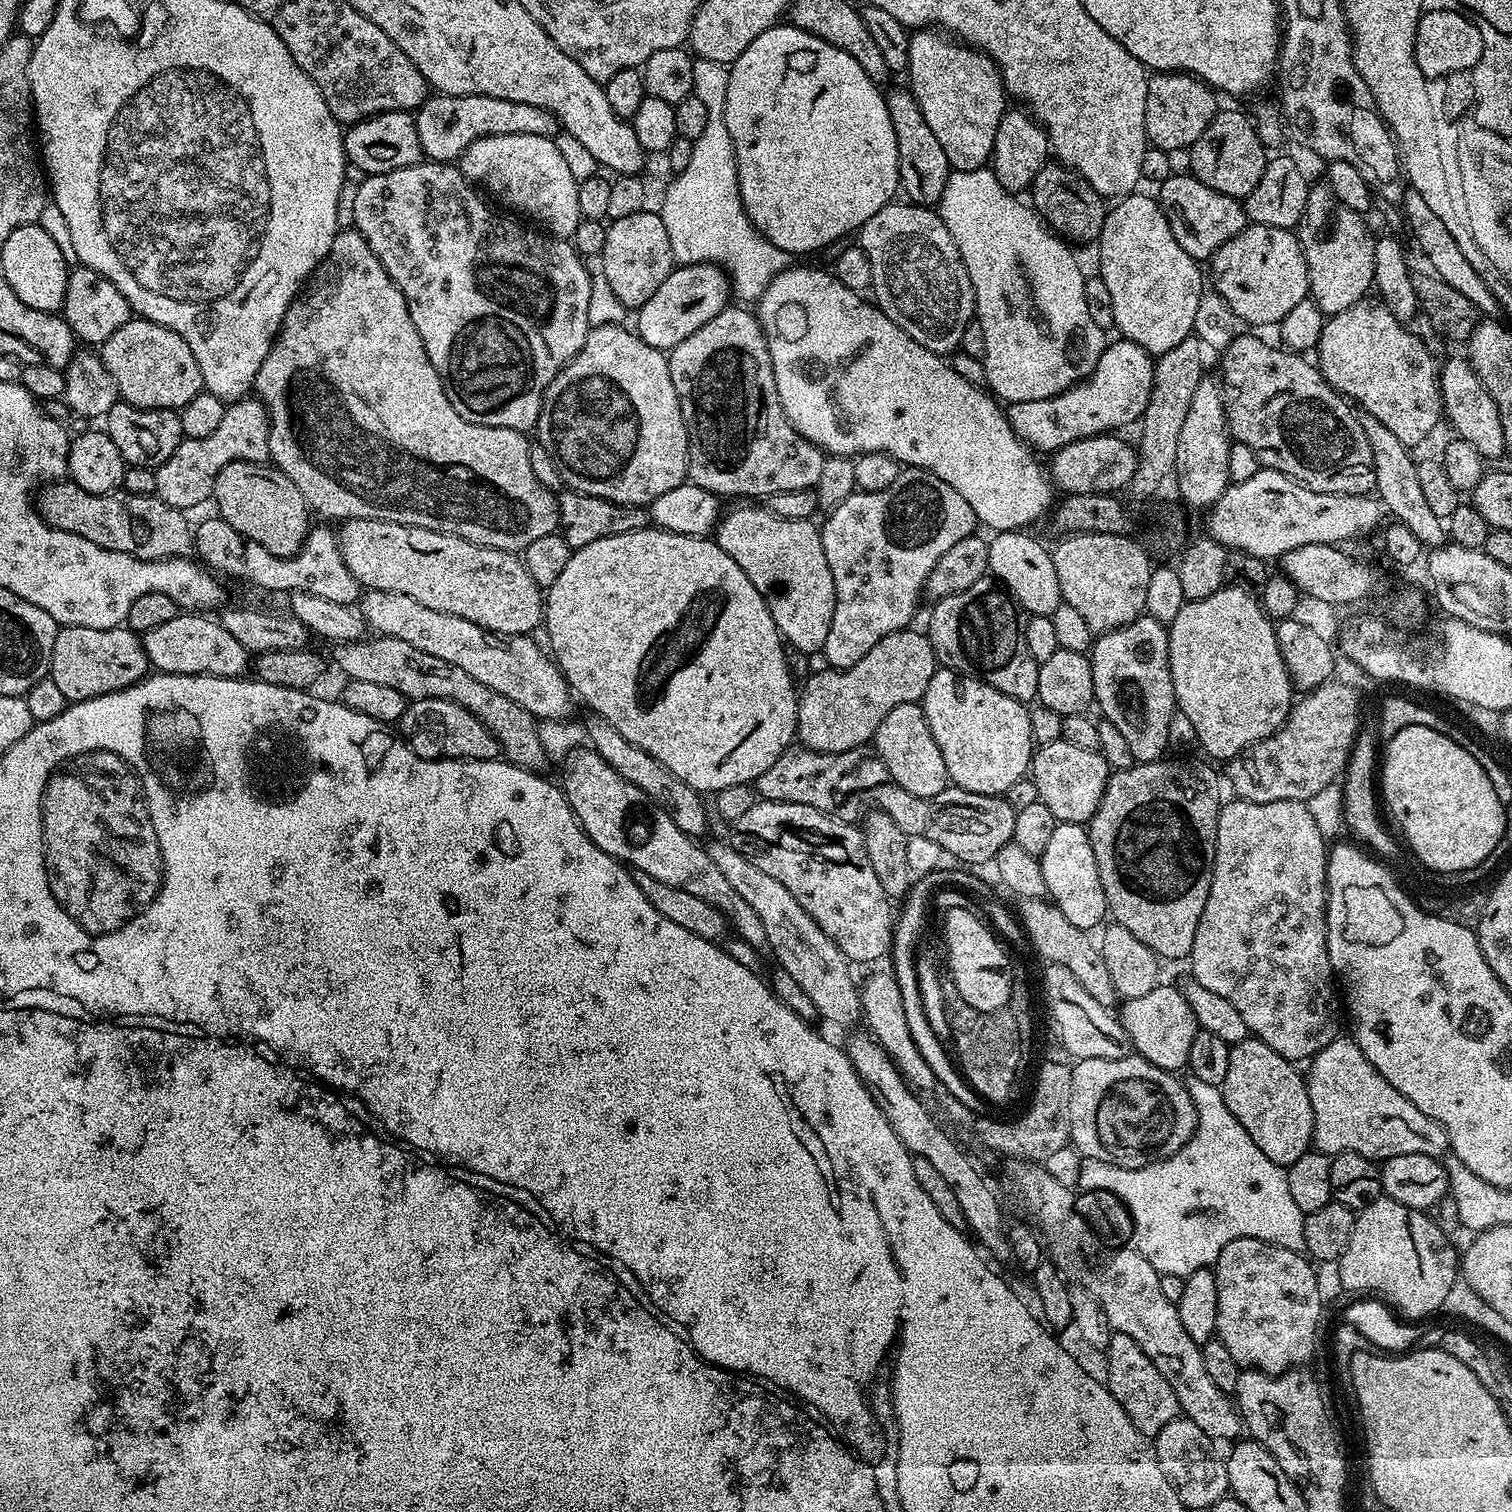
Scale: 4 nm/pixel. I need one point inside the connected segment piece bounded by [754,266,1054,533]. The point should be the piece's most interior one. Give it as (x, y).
(850, 380)

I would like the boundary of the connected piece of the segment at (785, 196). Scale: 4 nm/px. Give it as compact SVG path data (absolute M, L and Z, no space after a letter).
M787 22L777 23L767 28L737 60L732 61L728 68L728 85L726 86L726 106L724 107L724 121L726 130L730 130L730 142L734 142L734 158L736 159L736 173L738 174L738 190L742 198L744 213L750 222L776 248L783 252L816 252L843 236L859 233L860 228L882 210L882 206L893 203L895 192L900 188L900 171L898 170L898 142L894 138L894 126L890 122L890 110L884 101L885 93L871 80L854 62L854 58L846 50L838 50L830 42L818 38L814 34L794 28Z

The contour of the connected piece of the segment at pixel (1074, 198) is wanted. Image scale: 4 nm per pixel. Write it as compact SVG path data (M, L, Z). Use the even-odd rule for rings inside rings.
M1049 162L1042 170L1038 170L1030 195L1032 195L1031 207L1040 213L1040 219L1065 241L1099 241L1100 231L1108 216L1106 200L1092 189L1090 182L1080 177L1079 172L1073 172L1072 169L1064 167L1059 162Z

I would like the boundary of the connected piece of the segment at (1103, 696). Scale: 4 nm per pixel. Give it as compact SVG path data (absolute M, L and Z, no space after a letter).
M1147 614L1132 620L1126 626L1095 637L1090 653L1092 677L1094 678L1094 704L1100 707L1100 716L1110 721L1114 730L1126 738L1133 761L1147 762L1161 759L1168 748L1168 735L1172 732L1172 719L1177 719L1176 694L1170 676L1168 661L1168 630L1162 623Z

